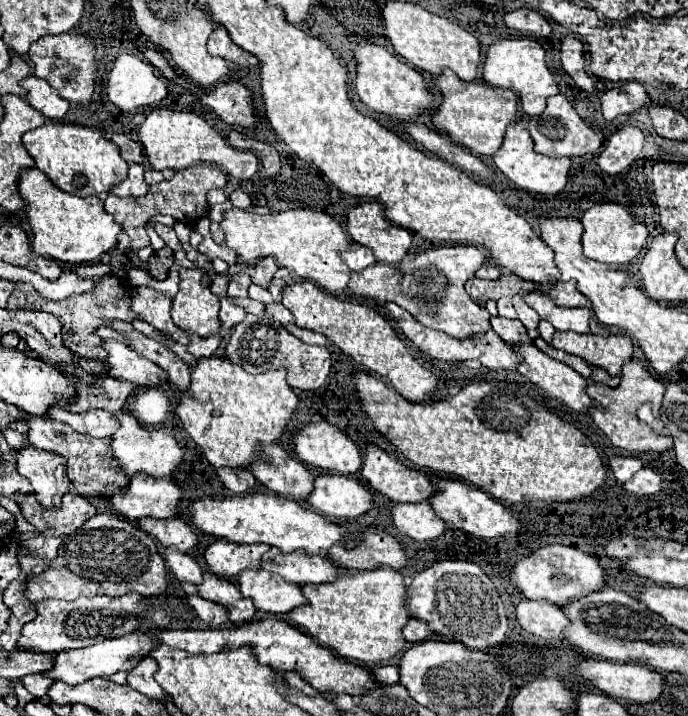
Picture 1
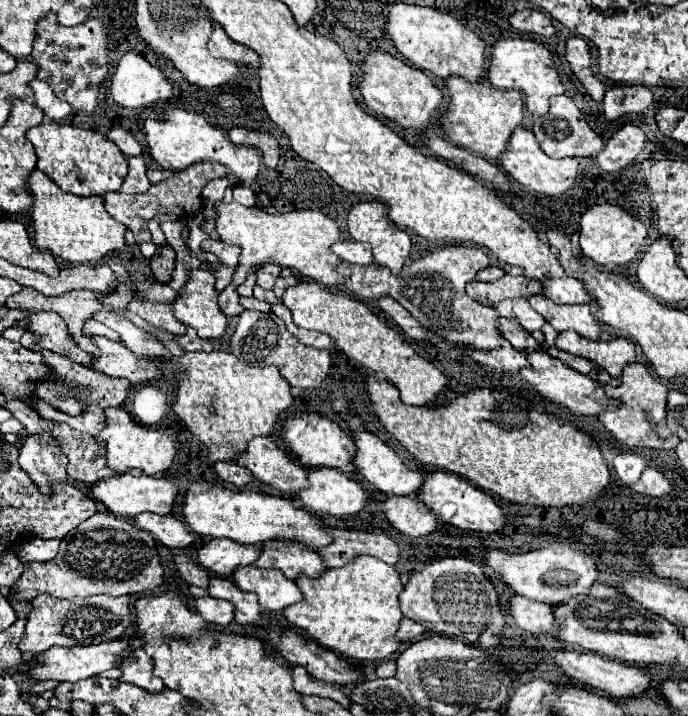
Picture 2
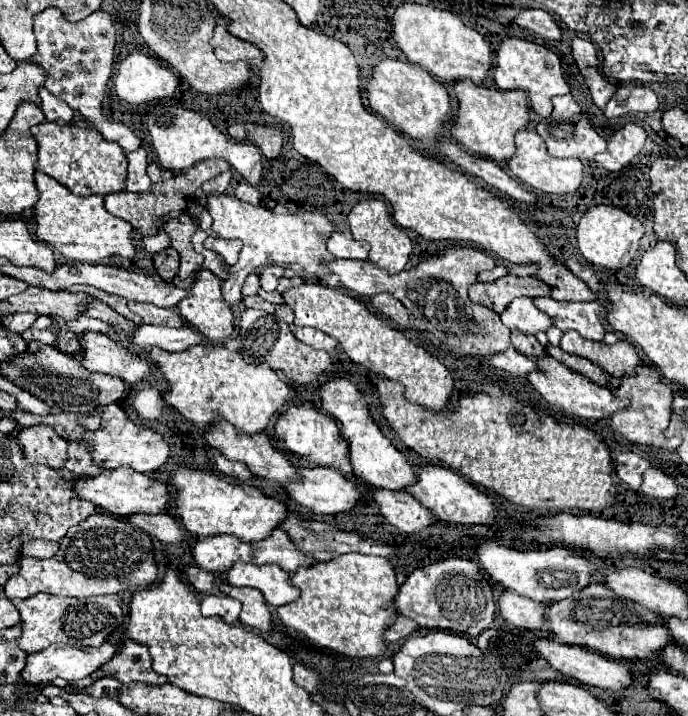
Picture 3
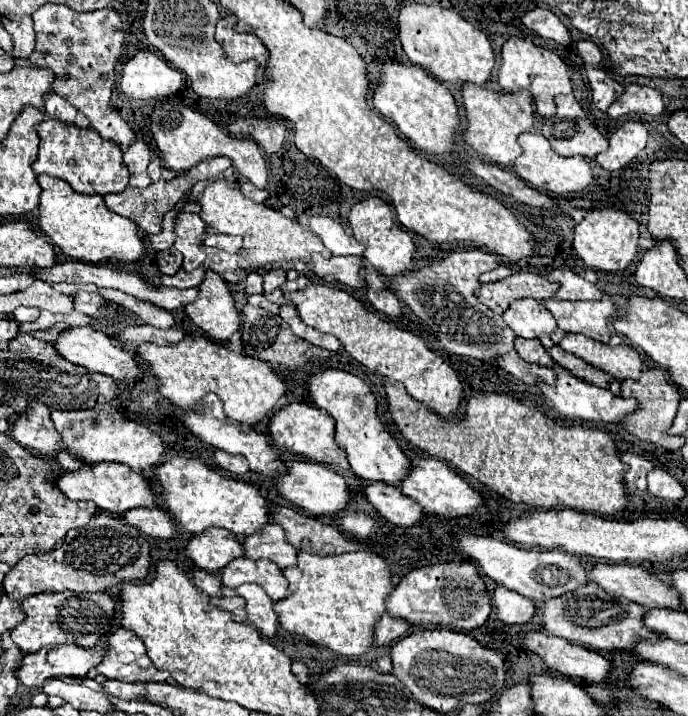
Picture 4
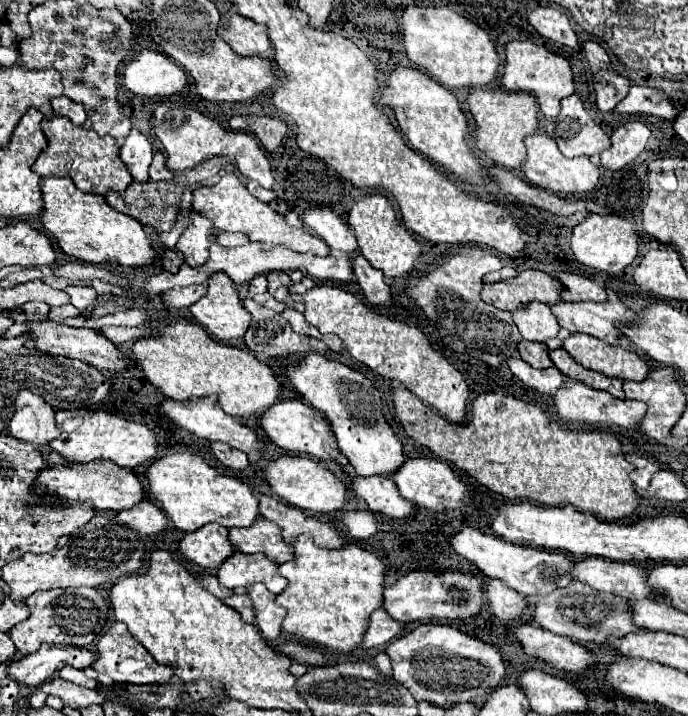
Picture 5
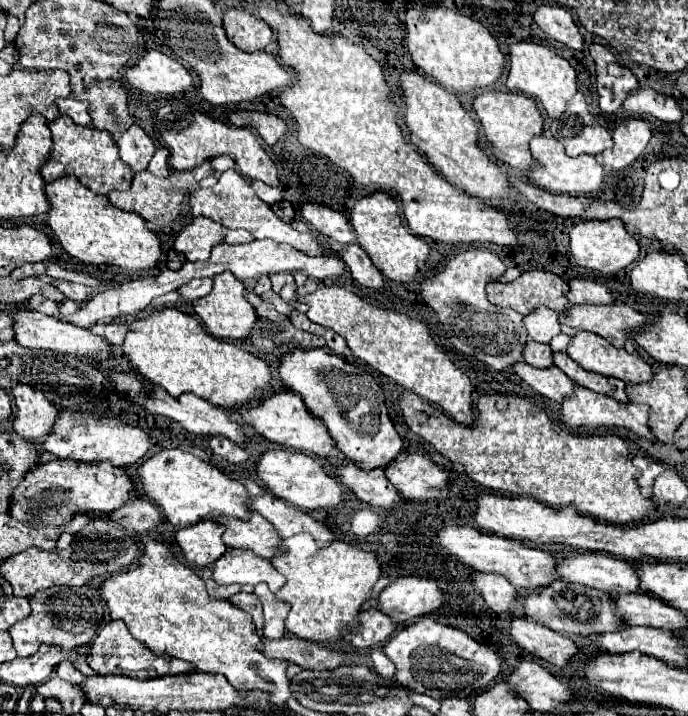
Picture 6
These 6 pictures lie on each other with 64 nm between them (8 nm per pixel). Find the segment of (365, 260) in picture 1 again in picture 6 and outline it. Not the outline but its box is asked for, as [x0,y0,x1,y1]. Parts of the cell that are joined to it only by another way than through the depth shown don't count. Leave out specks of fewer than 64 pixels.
[300,202,356,244]

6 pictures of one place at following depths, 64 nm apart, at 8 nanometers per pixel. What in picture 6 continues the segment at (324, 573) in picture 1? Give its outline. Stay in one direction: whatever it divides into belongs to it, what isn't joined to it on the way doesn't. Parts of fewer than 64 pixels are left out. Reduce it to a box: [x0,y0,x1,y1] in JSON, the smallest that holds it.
[218,512,280,558]

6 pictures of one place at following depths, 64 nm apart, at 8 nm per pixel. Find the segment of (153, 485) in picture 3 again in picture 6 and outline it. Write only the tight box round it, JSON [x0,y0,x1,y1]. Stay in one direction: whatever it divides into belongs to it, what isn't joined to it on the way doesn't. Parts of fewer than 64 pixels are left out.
[10,460,132,524]

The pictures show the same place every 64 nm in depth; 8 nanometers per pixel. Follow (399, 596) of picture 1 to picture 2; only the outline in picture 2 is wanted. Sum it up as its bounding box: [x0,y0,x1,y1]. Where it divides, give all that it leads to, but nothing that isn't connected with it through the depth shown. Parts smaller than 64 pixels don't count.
[282,556,404,660]

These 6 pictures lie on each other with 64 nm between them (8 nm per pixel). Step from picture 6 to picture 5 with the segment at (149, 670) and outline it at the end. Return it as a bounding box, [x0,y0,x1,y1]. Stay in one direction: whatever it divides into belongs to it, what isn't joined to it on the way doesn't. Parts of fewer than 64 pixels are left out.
[92,622,174,684]

